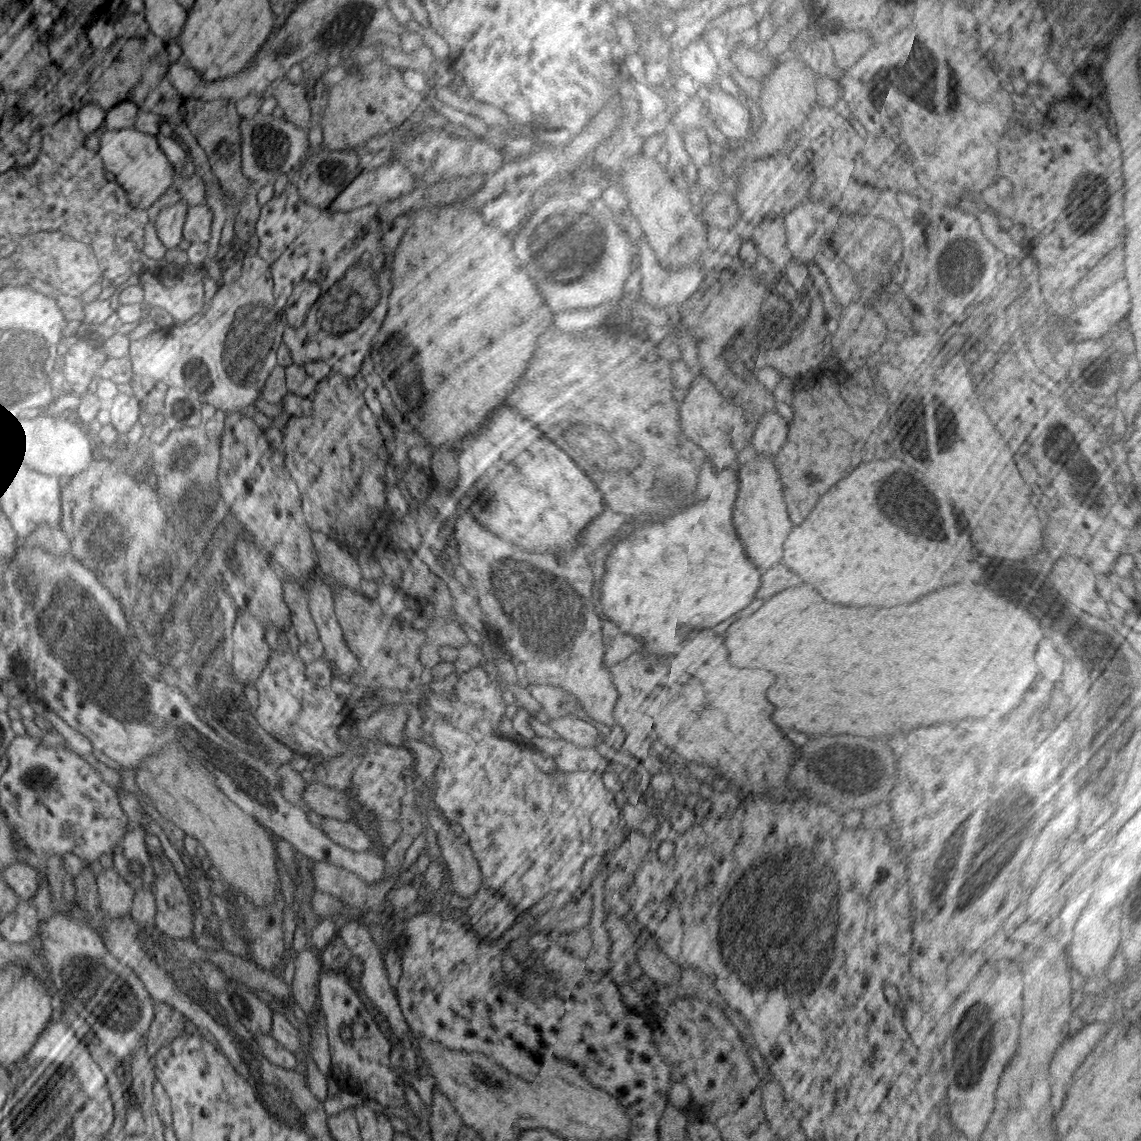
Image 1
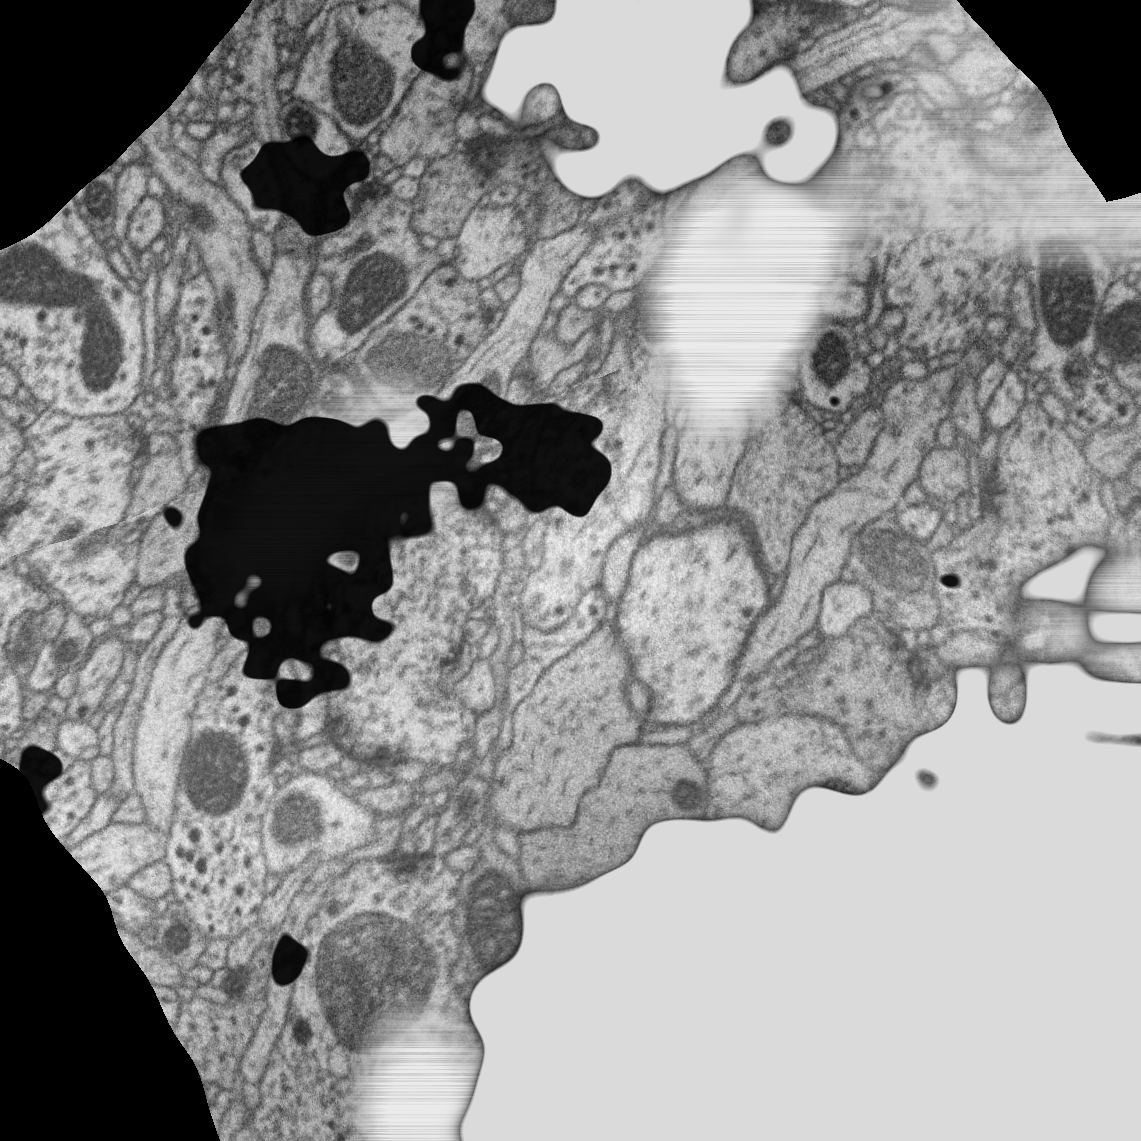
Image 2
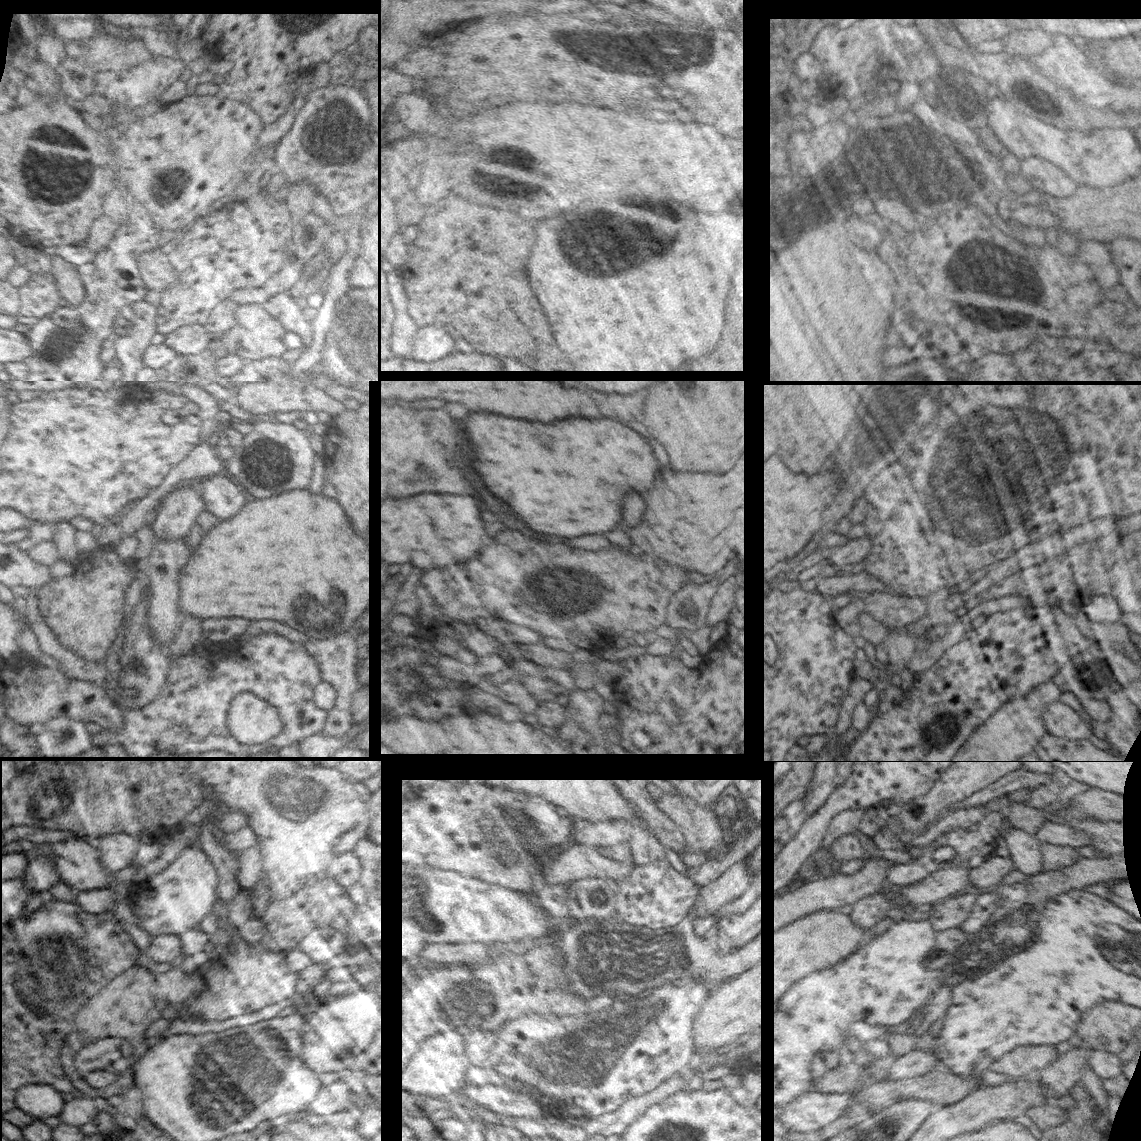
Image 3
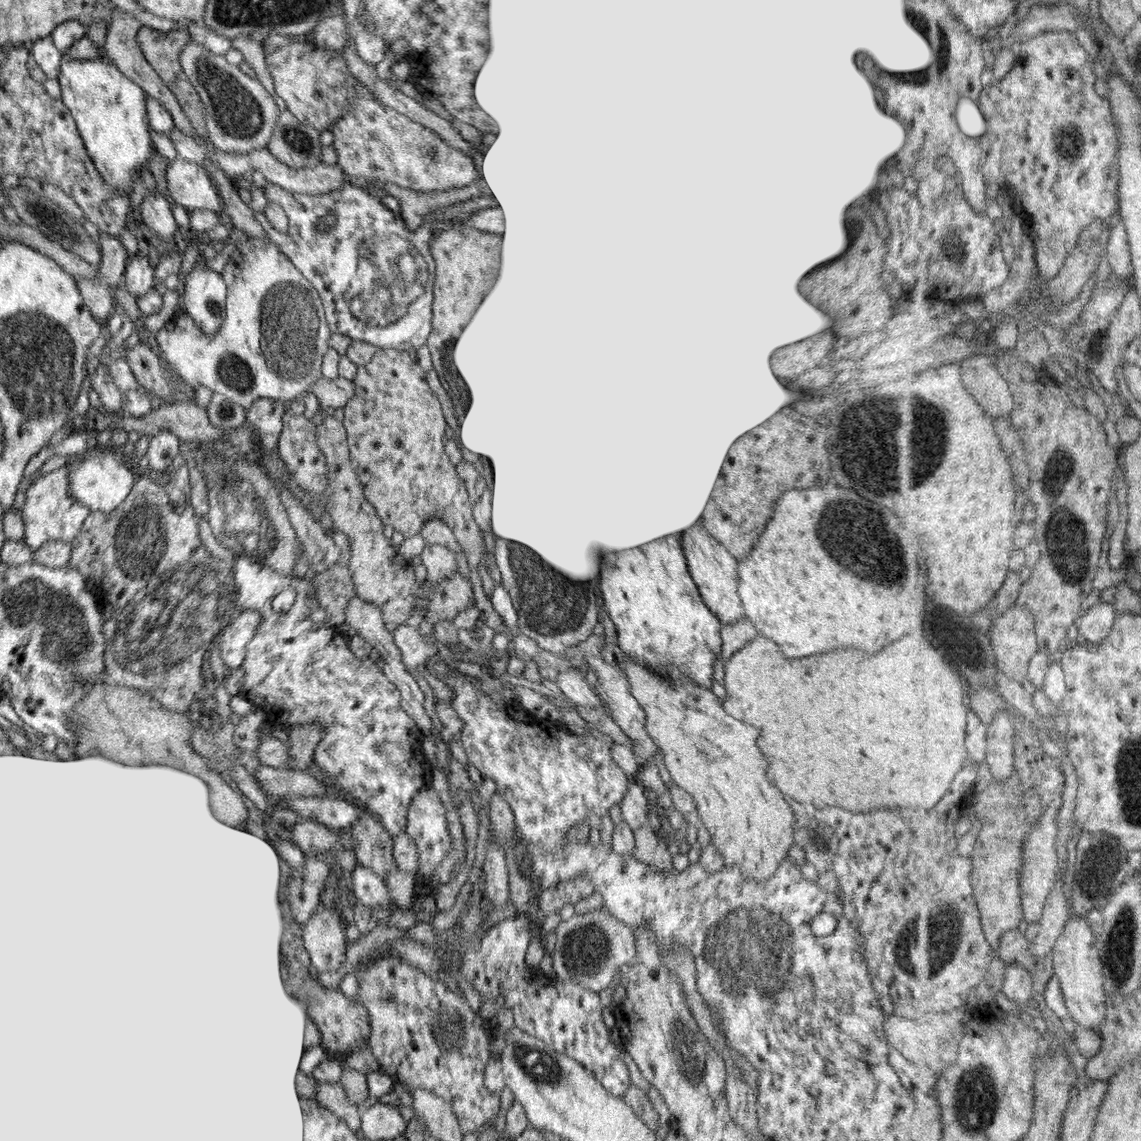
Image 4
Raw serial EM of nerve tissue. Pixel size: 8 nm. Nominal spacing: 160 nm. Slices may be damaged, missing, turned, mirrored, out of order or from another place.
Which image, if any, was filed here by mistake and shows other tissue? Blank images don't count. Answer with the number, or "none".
none

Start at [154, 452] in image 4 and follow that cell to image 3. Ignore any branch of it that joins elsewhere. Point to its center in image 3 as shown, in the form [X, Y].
[325, 944]

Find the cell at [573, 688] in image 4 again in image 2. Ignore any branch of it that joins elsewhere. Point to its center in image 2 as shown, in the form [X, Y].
[476, 688]

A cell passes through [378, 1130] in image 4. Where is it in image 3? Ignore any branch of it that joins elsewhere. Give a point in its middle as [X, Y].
[1024, 847]

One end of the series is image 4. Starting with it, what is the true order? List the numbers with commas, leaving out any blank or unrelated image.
4, 1, 3, 2

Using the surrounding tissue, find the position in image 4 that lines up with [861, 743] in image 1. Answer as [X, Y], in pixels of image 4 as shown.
[823, 814]

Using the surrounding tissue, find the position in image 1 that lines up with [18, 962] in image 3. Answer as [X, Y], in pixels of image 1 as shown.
[93, 188]

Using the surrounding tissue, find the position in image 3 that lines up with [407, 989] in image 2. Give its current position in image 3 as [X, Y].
[980, 434]

